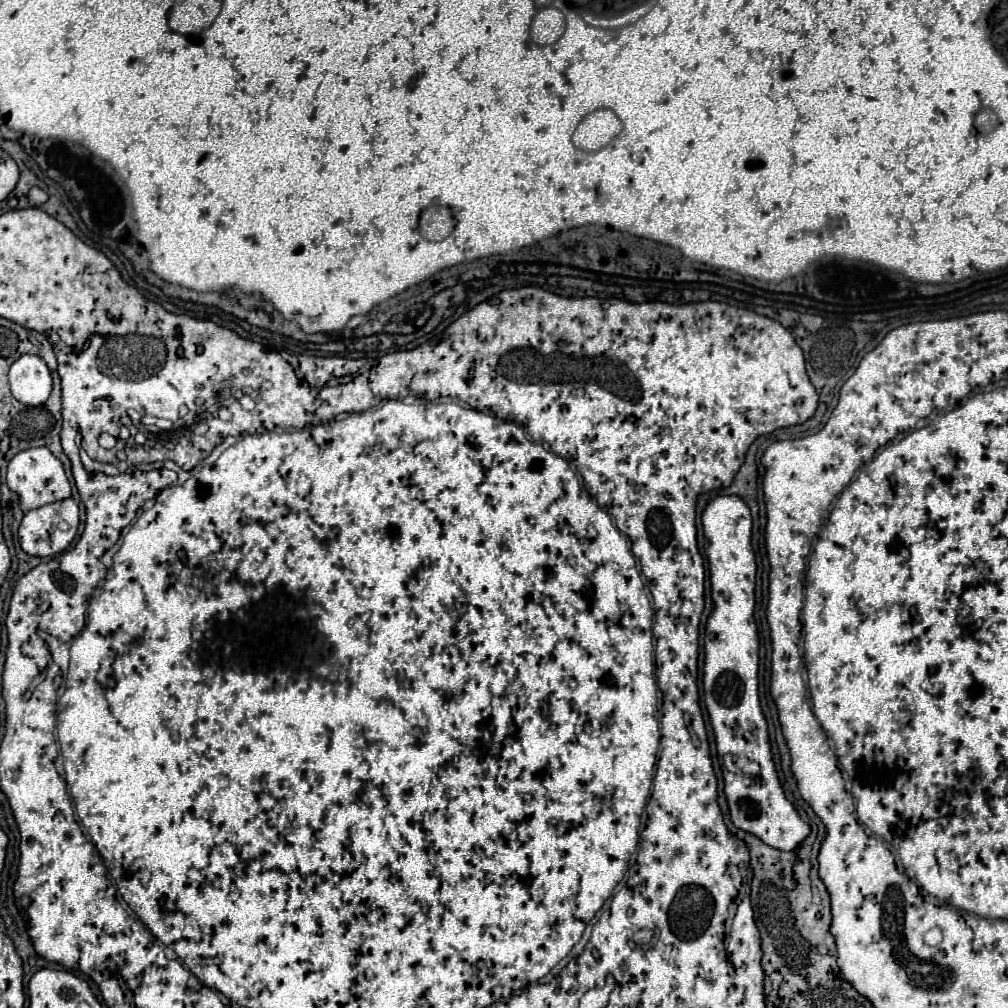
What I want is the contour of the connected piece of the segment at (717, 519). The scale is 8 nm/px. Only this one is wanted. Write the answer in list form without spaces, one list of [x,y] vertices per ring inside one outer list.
[[[718,496],[708,502],[706,510],[702,512],[702,526],[708,540],[706,556],[710,568],[710,584],[712,584],[712,600],[714,610],[706,624],[706,638],[704,638],[704,702],[710,714],[710,722],[716,734],[716,748],[718,756],[734,756],[734,764],[738,768],[736,774],[730,770],[724,772],[724,792],[730,806],[730,816],[736,828],[746,830],[758,836],[764,844],[778,848],[778,850],[796,850],[804,838],[810,834],[810,826],[798,816],[792,802],[786,798],[782,784],[778,782],[778,772],[772,762],[770,742],[768,742],[768,724],[760,708],[758,698],[758,628],[754,620],[756,608],[756,560],[750,542],[752,534],[752,516],[748,506],[738,496]]]

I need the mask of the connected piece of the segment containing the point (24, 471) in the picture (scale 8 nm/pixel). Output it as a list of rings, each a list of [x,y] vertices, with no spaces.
[[[30,448],[30,450],[18,452],[8,462],[6,483],[14,494],[18,494],[20,508],[24,512],[40,508],[44,504],[60,502],[60,500],[66,500],[66,498],[72,496],[70,482],[68,482],[66,474],[64,474],[64,468],[62,468],[60,460],[48,448]]]

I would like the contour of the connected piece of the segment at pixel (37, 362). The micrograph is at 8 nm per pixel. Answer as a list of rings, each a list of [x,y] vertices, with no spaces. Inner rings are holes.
[[[32,354],[20,356],[10,368],[10,390],[12,396],[26,406],[46,402],[52,390],[52,376],[46,362]]]

